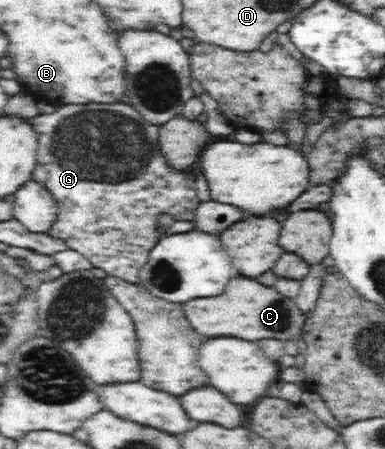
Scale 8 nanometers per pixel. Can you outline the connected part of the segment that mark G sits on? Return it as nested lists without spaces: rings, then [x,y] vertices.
[[[80,105],[80,106],[62,106],[51,115],[38,115],[34,118],[26,119],[31,131],[35,134],[35,140],[38,144],[38,159],[34,166],[32,181],[41,185],[47,193],[58,204],[58,222],[50,232],[53,236],[68,240],[70,249],[76,250],[85,255],[93,267],[103,269],[109,276],[137,283],[138,270],[147,262],[147,255],[150,248],[160,239],[161,233],[158,233],[158,223],[160,217],[168,215],[172,221],[190,221],[193,211],[198,205],[198,197],[196,196],[196,173],[193,170],[187,171],[171,171],[163,165],[162,157],[157,146],[158,128],[154,125],[146,124],[140,114],[134,113],[130,107],[126,105]]]

